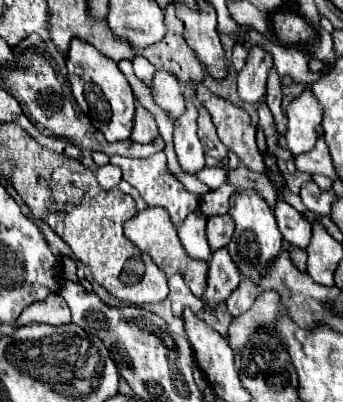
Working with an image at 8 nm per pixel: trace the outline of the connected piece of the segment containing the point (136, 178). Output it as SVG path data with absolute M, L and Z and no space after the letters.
M158 151L158 153L150 155L148 159L110 157L110 163L122 169L122 179L126 179L130 185L134 185L140 191L140 195L142 195L142 199L146 201L148 207L164 207L170 213L174 225L180 225L186 219L188 213L192 213L194 209L198 209L198 201L200 199L196 195L188 193L178 179L160 179L160 175L164 175L164 171L168 171L164 151Z

